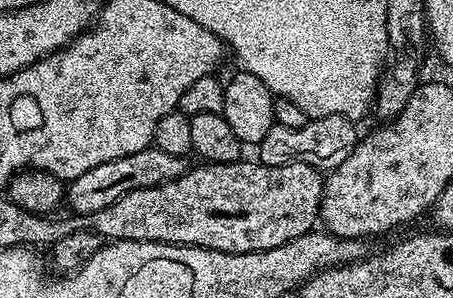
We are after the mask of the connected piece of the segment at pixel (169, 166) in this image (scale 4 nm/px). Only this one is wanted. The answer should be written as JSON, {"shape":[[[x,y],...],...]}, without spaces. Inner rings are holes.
{"shape":[[[153,145],[140,149],[140,153],[132,153],[128,157],[116,157],[116,161],[104,161],[104,165],[96,165],[96,169],[88,169],[88,173],[80,173],[80,177],[69,180],[65,192],[65,202],[75,216],[94,217],[98,211],[136,189],[148,189],[149,186],[160,185],[179,178],[188,170],[187,160],[180,155],[169,155]]]}

